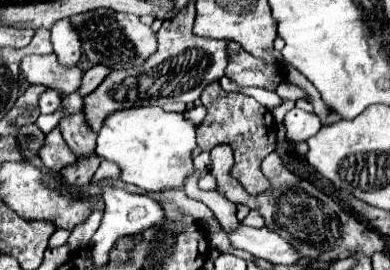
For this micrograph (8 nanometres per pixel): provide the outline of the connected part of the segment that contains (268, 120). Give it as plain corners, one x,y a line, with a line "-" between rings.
211,82
203,90
201,102
207,108
205,120
199,126
195,126
197,144
201,150
210,151
217,144
229,144
235,154
231,176
243,184
247,194
265,192
271,184
261,172
261,162
269,152
275,150
275,144
277,144
277,128
275,128
275,118
271,110
261,106
251,96
237,94
237,92
225,92
219,82

